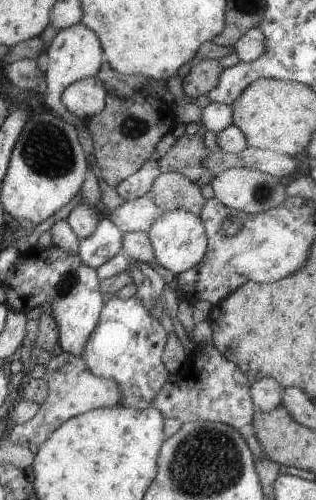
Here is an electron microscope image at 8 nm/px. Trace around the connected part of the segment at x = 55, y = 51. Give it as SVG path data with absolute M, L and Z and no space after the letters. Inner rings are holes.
M80 20L68 28L60 29L58 34L52 39L50 46L46 49L46 54L50 59L47 71L44 72L47 88L46 92L41 92L40 100L47 102L54 111L64 116L64 120L67 123L72 124L75 128L81 129L84 121L64 106L62 94L66 88L70 87L77 80L97 76L105 60L101 40L91 28L88 28Z

